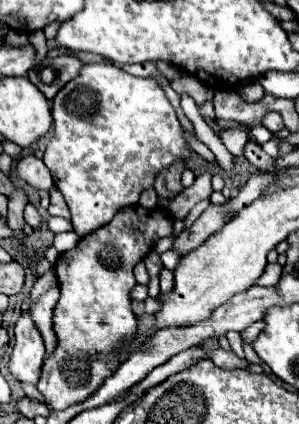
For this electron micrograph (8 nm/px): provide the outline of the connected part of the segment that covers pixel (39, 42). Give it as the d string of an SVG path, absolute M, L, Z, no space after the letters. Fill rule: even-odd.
M37 30L28 34L29 41L34 45L37 51L36 55L36 65L40 64L42 60L46 57L48 48L46 45L46 37L44 37L44 32L42 30ZM33 36L33 37L30 37Z

